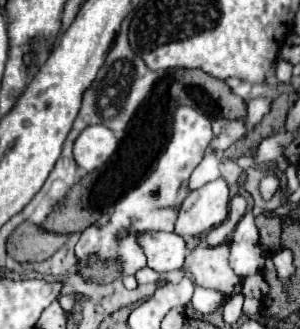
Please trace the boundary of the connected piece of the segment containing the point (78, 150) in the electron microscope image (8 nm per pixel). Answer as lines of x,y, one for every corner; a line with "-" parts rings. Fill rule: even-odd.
95,124
95,126
87,126
79,134
73,146
73,154
81,170
93,172
101,168
117,152
117,148
119,148
119,140
113,134
113,130
109,130
103,124

